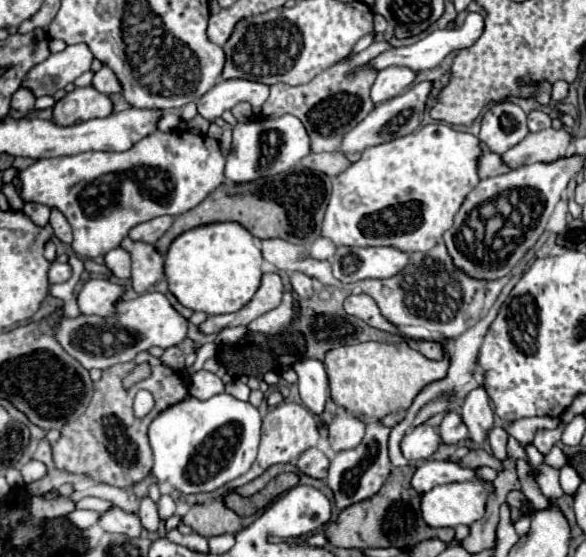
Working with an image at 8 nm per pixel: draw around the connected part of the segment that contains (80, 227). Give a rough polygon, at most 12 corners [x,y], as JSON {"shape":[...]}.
{"shape":[[156,131],[124,153],[38,159],[22,197],[82,257],[225,180],[218,141]]}

